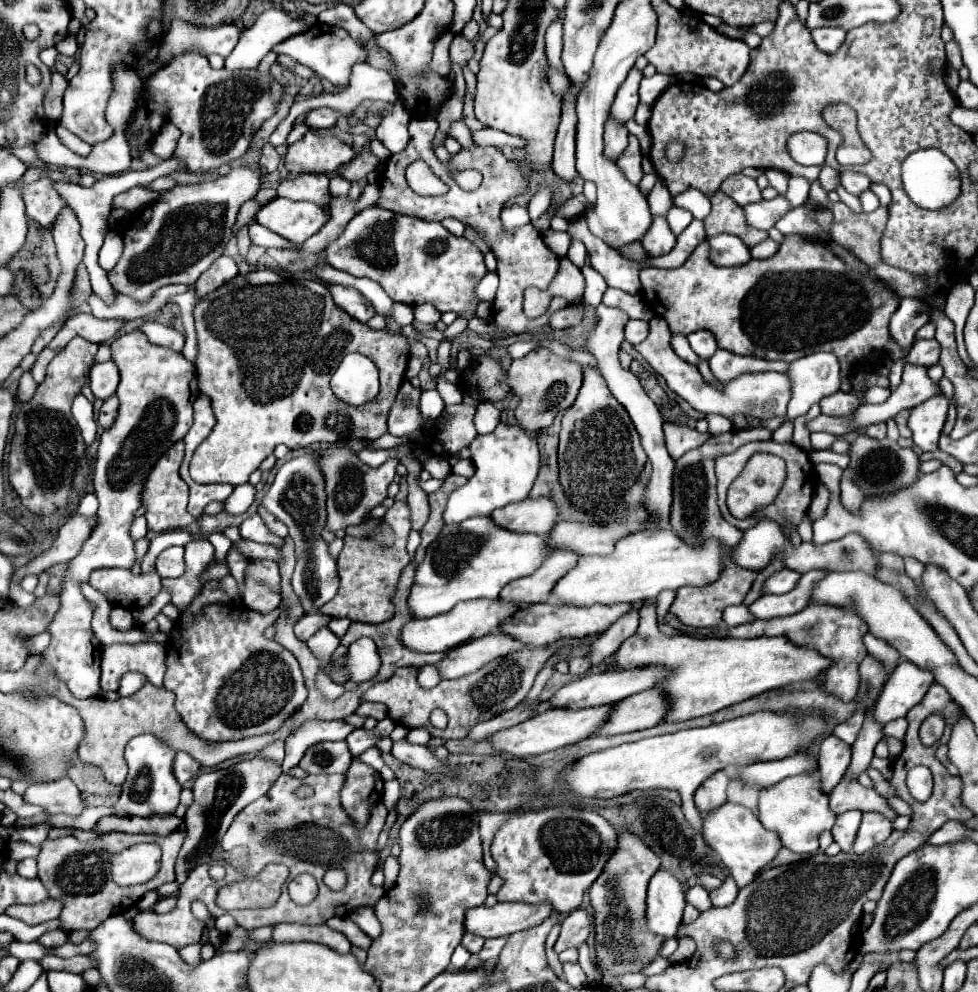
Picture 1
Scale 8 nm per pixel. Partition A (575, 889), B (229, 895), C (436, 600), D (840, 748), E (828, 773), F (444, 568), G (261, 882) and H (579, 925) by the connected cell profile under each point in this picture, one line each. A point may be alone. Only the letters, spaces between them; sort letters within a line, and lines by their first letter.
A
B G
C F
D E
H

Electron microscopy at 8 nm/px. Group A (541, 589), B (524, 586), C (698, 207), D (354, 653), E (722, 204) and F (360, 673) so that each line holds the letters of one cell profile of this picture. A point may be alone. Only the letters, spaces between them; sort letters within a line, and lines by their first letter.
A B
C
D F
E

